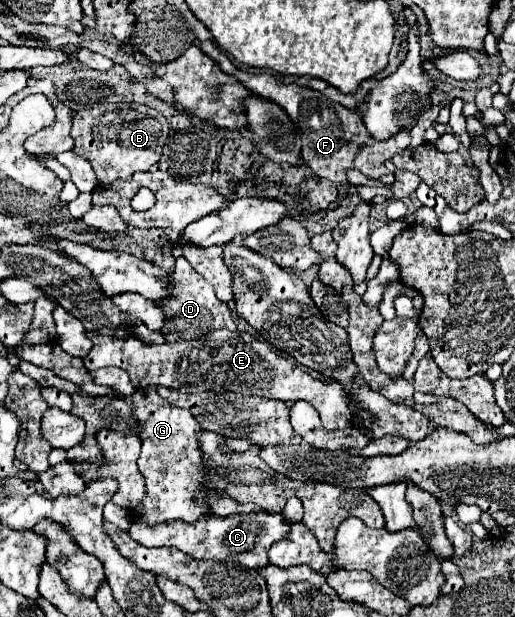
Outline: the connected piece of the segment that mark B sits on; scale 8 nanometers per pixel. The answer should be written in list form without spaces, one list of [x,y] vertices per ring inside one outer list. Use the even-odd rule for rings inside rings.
[[[114,103],[78,111],[74,115],[70,135],[74,137],[74,151],[88,159],[98,181],[108,185],[116,179],[130,181],[136,171],[148,171],[152,165],[156,165],[162,157],[168,131],[170,123],[162,113],[138,103]]]

